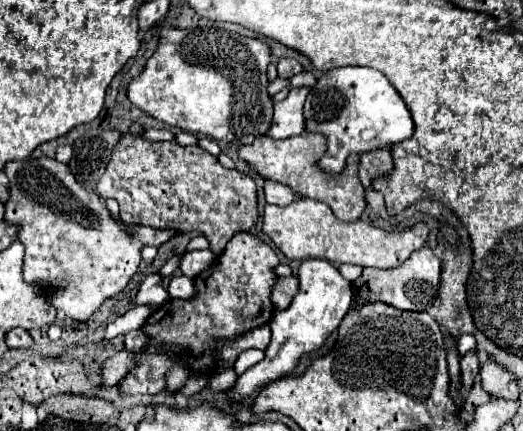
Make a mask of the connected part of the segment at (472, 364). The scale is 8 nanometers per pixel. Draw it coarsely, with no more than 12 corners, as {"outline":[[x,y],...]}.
{"outline":[[478,352],[460,360],[462,386],[470,388],[480,374]]}

